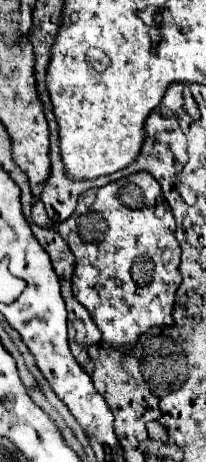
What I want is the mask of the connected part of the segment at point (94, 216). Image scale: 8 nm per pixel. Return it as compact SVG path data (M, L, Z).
M140 171L112 185L84 193L84 203L94 199L92 205L82 207L80 203L80 209L74 211L68 221L50 225L60 231L76 257L72 279L74 297L92 313L92 319L102 331L102 339L120 349L130 349L138 335L150 327L174 323L174 295L182 283L178 271L180 245L174 237L176 221L170 207L156 205L160 195L162 189L156 179Z

